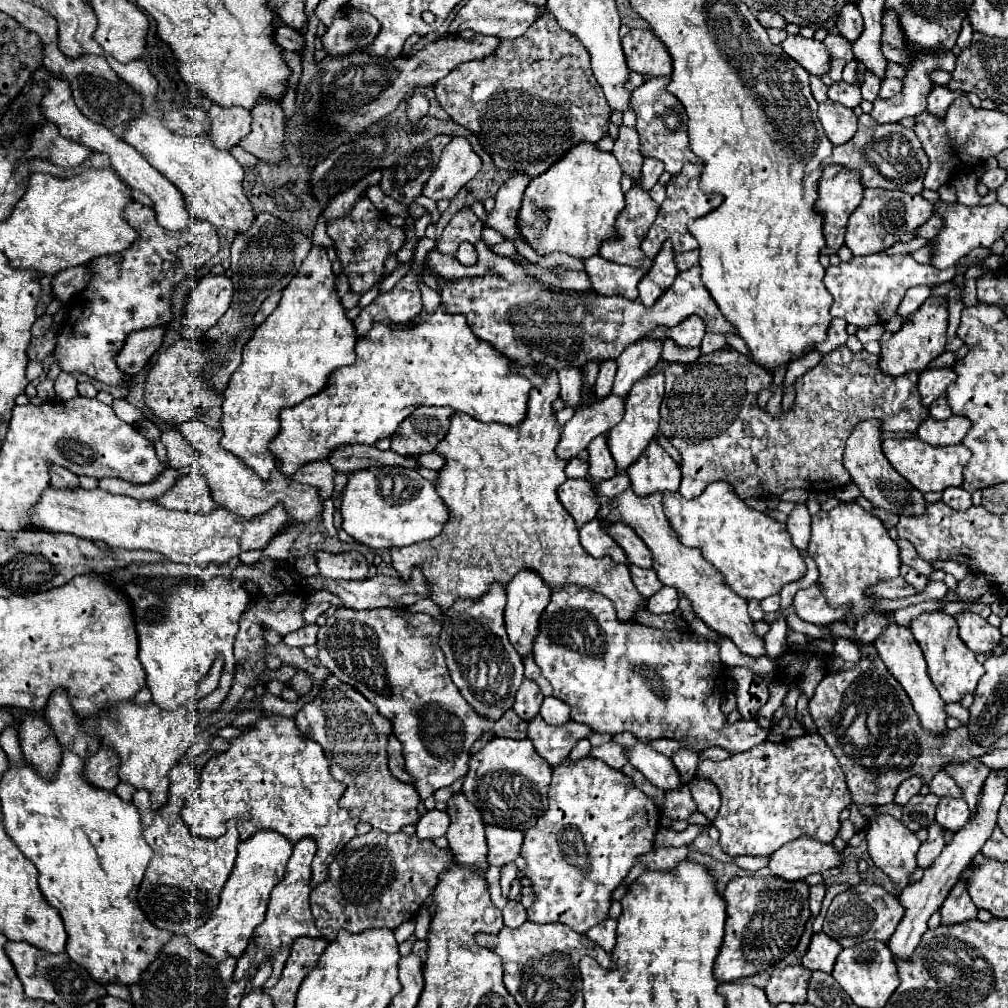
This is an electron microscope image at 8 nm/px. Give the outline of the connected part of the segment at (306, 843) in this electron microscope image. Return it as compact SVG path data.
M300 839L296 845L294 845L294 853L288 861L288 867L286 867L286 875L284 879L272 889L270 893L270 903L268 903L268 911L266 911L266 919L254 929L254 935L250 937L250 943L238 963L238 969L234 973L234 979L240 981L244 975L246 975L246 955L248 955L248 961L264 961L266 957L272 957L272 975L270 979L266 981L266 987L272 987L276 985L276 981L280 979L280 973L282 973L282 967L288 959L288 953L290 953L290 945L296 937L318 937L318 929L314 925L314 917L310 913L310 877L312 877L312 871L310 871L310 863L316 855L316 843L314 839Z

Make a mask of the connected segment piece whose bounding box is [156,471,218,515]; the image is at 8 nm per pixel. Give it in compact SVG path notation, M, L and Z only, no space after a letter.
M196 471L180 477L178 483L156 501L166 509L184 509L202 515L208 515L214 511L214 507L218 507L210 495L210 487L204 475Z

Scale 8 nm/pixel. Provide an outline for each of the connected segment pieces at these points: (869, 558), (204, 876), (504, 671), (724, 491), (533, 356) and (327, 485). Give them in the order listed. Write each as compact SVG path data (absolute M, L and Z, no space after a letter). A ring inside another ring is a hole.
M840 503L832 511L820 511L812 517L812 539L808 543L808 555L820 569L816 585L822 587L826 603L830 603L830 607L850 607L846 617L856 621L854 639L858 643L872 643L878 639L882 631L886 631L890 613L876 609L882 599L868 595L868 589L878 581L894 579L900 575L898 545L890 539L884 525L858 503Z
M178 763L170 771L170 791L168 803L160 809L150 807L150 795L146 789L134 793L132 803L142 813L144 837L154 851L154 857L148 863L146 875L138 889L138 903L148 921L170 933L192 933L212 915L220 901L220 891L234 869L236 845L240 835L236 825L230 821L226 835L218 839L198 839L190 835L188 825L182 819L182 807L186 797L194 791L194 779L200 779L198 773L188 763Z
M494 583L482 599L460 599L454 603L454 607L446 611L440 631L440 647L454 685L478 715L494 721L514 705L514 695L524 679L522 657L514 651L514 645L510 645L504 627L504 607L506 589L502 583Z
M716 481L710 487L706 487L706 491L694 499L682 499L680 493L666 493L666 515L670 519L670 525L674 527L674 531L678 533L680 541L686 547L698 547L704 555L704 559L708 563L712 563L716 567L716 571L724 577L724 583L734 589L740 597L744 599L766 599L770 595L780 593L782 585L792 583L796 579L800 579L806 573L806 563L802 561L798 549L792 545L788 529L784 523L748 507L738 495L734 495L734 487L730 487L728 483Z
M690 267L688 271L682 271L676 281L672 283L670 289L666 289L654 307L644 307L640 299L630 301L626 297L614 295L614 297L604 297L604 295L586 295L582 299L568 299L564 295L556 295L548 289L542 289L540 285L514 285L496 275L494 271L488 271L484 277L464 277L458 279L456 283L442 287L442 303L446 305L448 313L462 313L474 331L476 337L488 341L492 347L496 347L500 353L508 355L508 359L516 359L520 365L538 365L542 363L544 367L550 367L554 371L574 365L582 367L584 361L606 361L606 359L616 359L630 343L642 339L650 329L658 325L668 325L674 327L688 315L698 315L706 323L706 331L712 333L728 333L734 331L734 327L722 317L720 309L716 307L712 295L700 281L700 267Z
M318 459L314 463L302 465L290 479L296 483L306 483L306 485L316 487L320 491L320 497L328 499L332 495L332 487L334 487L332 475L334 475L334 469L330 467L330 463L324 459Z

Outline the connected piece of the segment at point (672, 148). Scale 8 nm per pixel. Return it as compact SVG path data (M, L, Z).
M658 77L646 79L638 89L632 91L630 109L636 113L636 131L640 135L640 151L644 157L656 157L666 165L670 175L676 175L686 161L698 163L700 159L692 153L688 143L688 115L682 103L674 99L666 89L660 87Z

